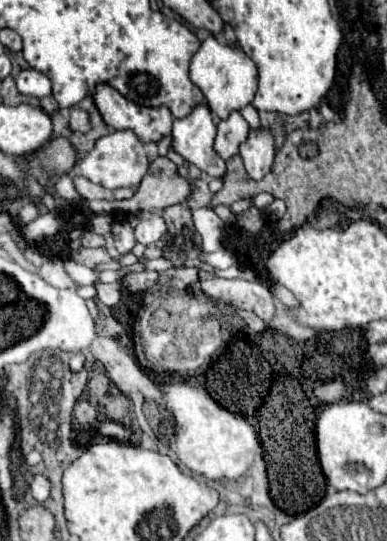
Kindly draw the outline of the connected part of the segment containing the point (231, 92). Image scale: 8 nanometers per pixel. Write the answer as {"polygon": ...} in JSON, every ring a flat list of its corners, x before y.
{"polygon":[[209,36,193,56,189,78,203,92,209,110,217,114,219,120,225,120,233,110,241,110,251,104,257,90,257,66,253,60,247,58,241,48,231,48,215,36]]}

